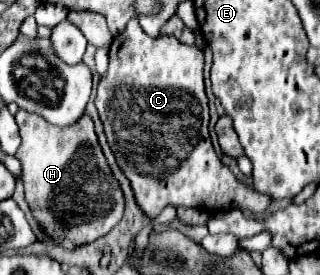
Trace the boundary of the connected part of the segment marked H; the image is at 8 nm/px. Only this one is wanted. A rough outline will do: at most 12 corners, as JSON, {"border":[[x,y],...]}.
{"border":[[88,113],[16,115],[16,157],[46,235],[112,231],[124,193]]}

